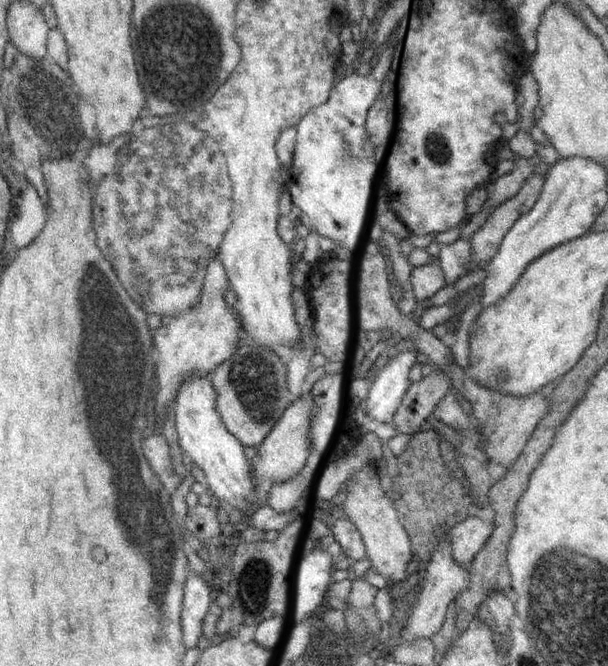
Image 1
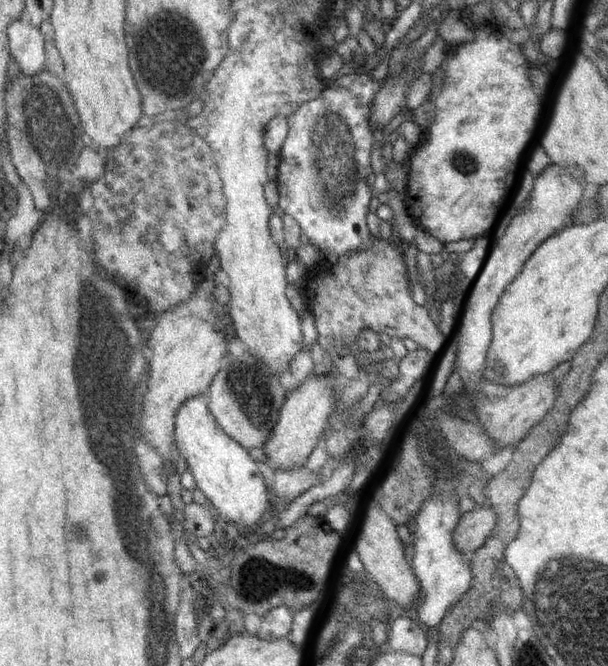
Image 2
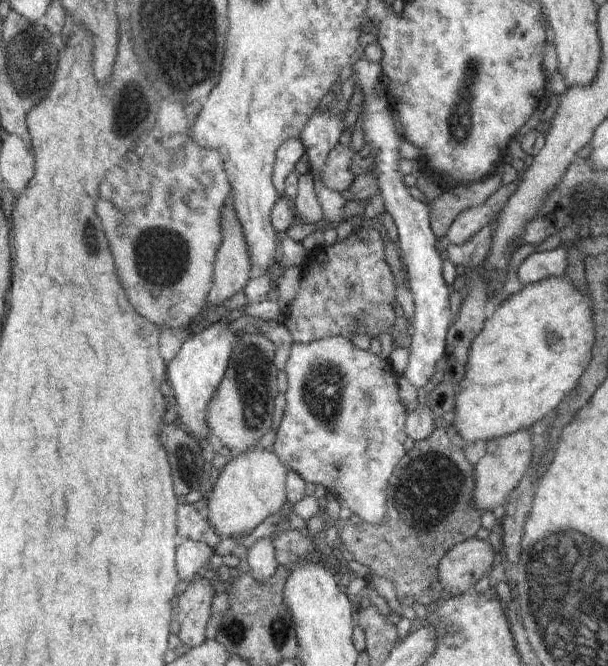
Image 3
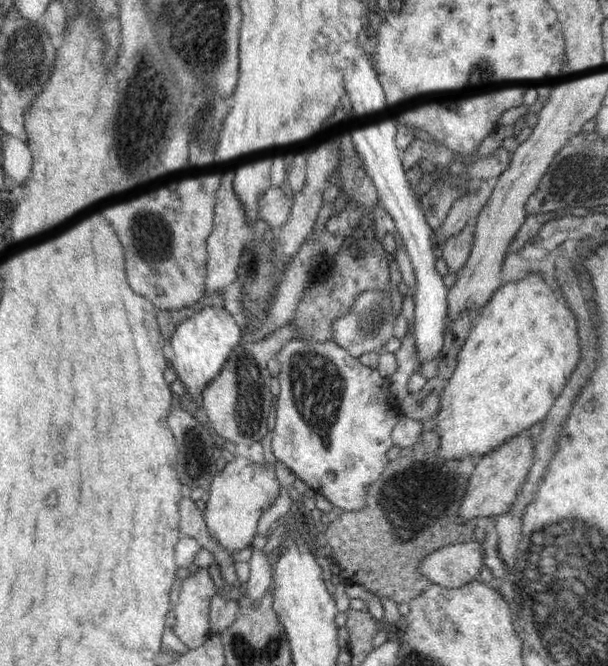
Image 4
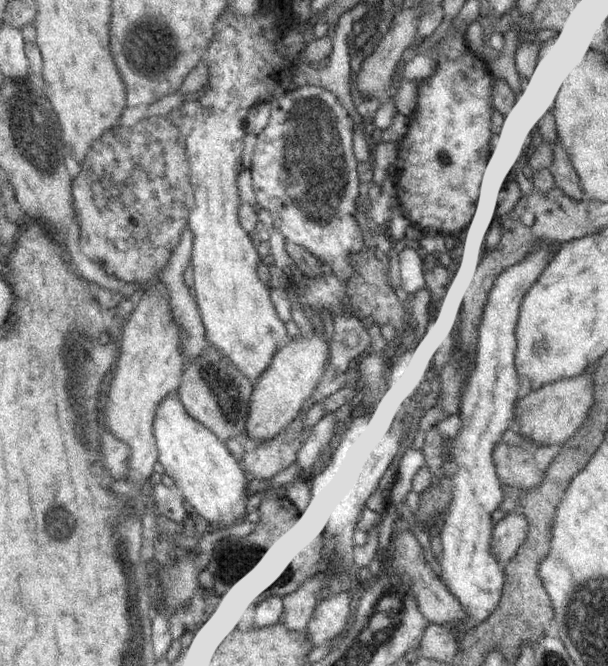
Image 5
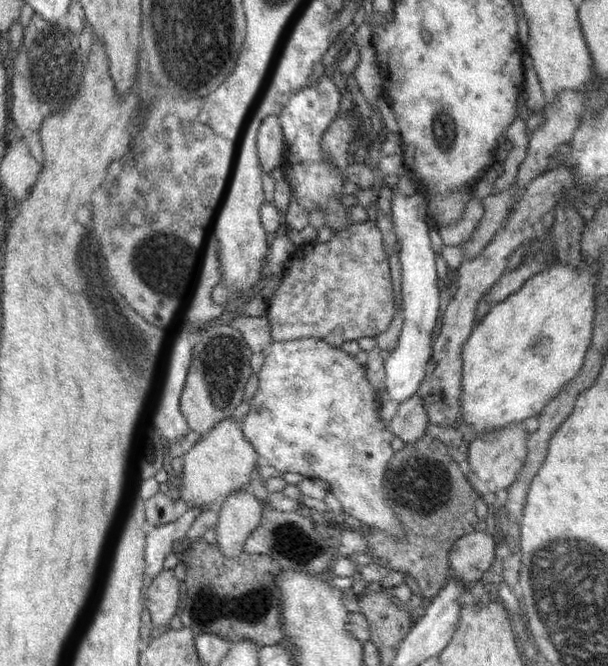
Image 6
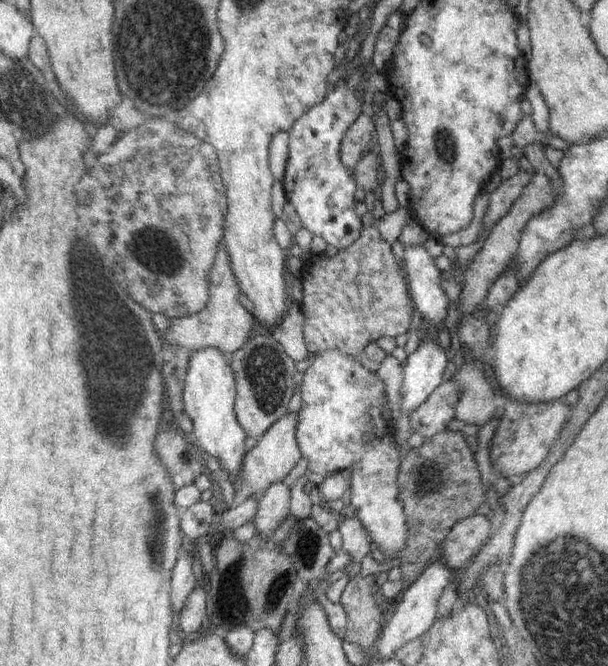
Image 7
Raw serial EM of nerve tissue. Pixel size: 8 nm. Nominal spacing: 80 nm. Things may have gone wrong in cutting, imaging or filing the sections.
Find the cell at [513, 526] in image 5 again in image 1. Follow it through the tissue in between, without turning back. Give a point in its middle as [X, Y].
[469, 539]

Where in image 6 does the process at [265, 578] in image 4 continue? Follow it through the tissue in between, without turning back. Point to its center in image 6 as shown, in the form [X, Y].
[239, 515]

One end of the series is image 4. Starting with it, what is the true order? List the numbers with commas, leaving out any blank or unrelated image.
4, 3, 6, 7, 1, 2, 5

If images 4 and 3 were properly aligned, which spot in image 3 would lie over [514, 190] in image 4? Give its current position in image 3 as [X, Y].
[528, 210]

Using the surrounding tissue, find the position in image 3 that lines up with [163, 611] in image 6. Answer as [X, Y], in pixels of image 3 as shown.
[194, 623]

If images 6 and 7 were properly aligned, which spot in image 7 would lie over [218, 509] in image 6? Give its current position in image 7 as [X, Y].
[257, 516]

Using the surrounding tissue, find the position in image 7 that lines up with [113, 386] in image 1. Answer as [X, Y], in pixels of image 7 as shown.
[110, 387]

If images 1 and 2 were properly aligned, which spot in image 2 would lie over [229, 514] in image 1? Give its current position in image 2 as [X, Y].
[228, 516]

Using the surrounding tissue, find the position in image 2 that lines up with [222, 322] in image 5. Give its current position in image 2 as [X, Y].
[250, 336]

